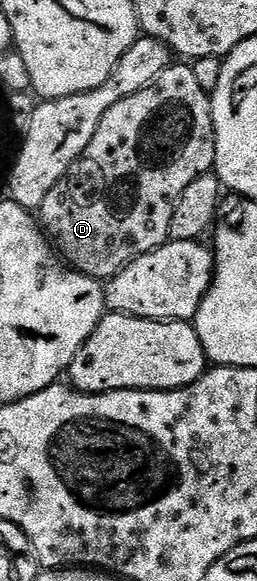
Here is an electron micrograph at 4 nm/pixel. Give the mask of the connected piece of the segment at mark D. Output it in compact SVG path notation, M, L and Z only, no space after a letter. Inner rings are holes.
M184 62L173 63L172 67L167 68L154 83L146 86L146 90L138 90L138 94L130 94L130 98L122 98L122 102L110 106L106 118L102 118L102 122L98 122L98 130L94 130L94 138L90 138L90 146L86 146L84 153L73 162L68 173L58 182L58 186L54 186L54 190L50 190L50 194L46 194L42 206L38 209L39 223L57 253L71 267L96 280L107 282L130 262L134 262L134 258L168 243L170 239L168 231L170 230L170 222L174 218L174 206L178 202L182 190L186 190L186 186L190 186L190 182L194 182L194 178L213 171L215 162L216 135L214 134L211 95L206 90L202 90L202 86L198 86L191 66Z

